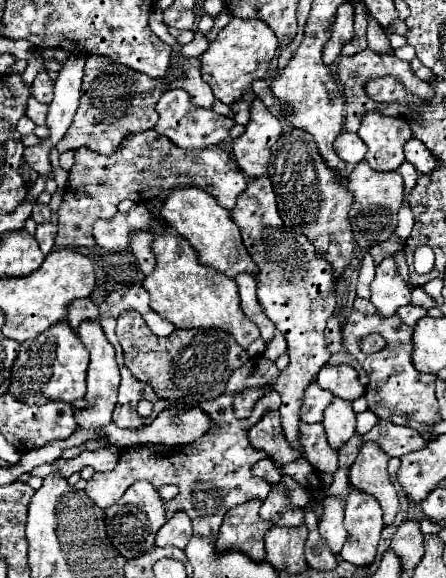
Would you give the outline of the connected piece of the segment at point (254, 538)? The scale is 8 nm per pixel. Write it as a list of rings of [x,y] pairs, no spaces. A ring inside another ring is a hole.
[[[253,499],[243,505],[237,505],[225,513],[221,533],[217,537],[217,553],[239,551],[253,561],[265,559],[263,537],[273,525],[259,517],[261,501]]]

